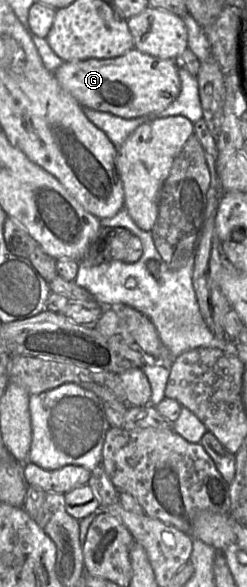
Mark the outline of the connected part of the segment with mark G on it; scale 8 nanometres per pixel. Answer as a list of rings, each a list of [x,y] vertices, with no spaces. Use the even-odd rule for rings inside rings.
[[[133,47],[124,55],[107,59],[86,59],[63,62],[54,76],[61,87],[73,96],[82,107],[109,112],[122,118],[136,118],[165,110],[179,95],[181,82],[178,64],[173,59],[160,59]]]

